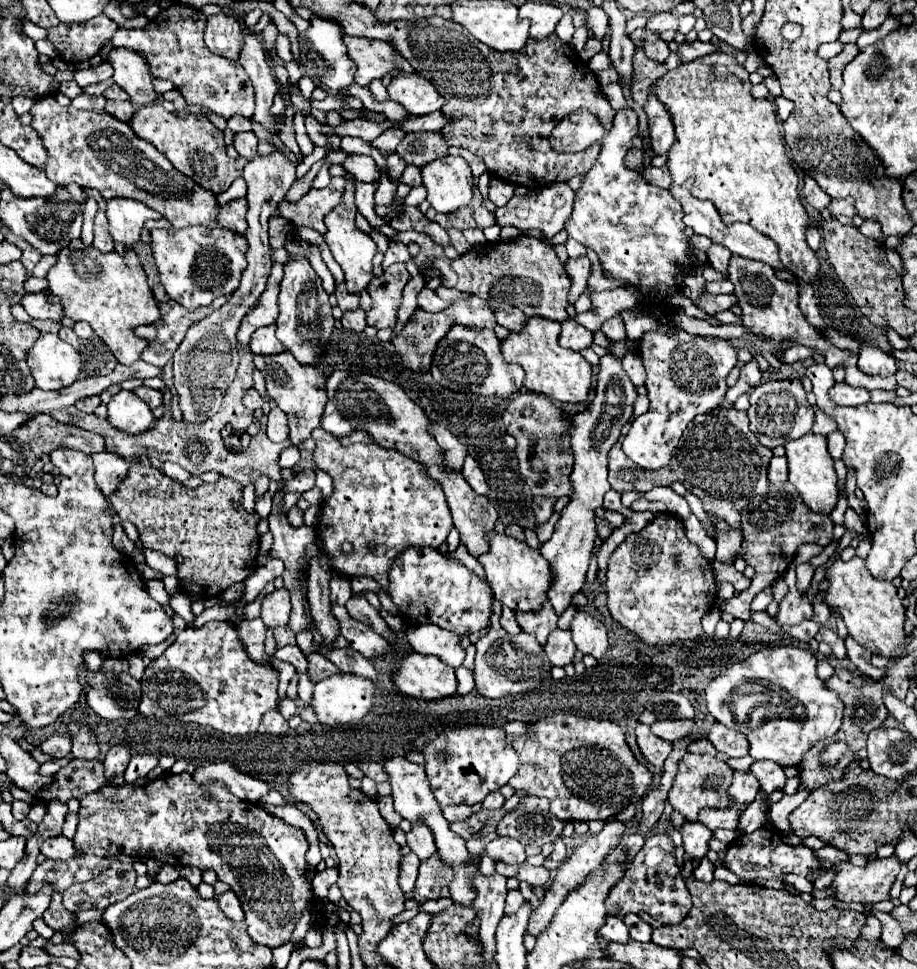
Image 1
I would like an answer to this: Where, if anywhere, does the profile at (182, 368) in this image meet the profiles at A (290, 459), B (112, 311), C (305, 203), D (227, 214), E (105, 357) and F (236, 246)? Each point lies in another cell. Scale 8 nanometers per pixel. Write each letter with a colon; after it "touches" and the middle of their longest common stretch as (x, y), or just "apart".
A: apart
B: apart
C: touches (277, 207)
D: touches (245, 215)
E: apart
F: touches (246, 263)

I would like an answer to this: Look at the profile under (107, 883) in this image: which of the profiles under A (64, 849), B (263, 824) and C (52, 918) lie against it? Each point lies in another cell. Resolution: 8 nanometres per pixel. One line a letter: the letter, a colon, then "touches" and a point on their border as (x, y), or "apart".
A: apart
B: touches (88, 879)
C: touches (65, 906)

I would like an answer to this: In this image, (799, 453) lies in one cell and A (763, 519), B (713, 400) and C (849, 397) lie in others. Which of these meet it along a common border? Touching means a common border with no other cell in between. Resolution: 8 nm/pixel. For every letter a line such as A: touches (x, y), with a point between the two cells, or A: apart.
A: touches (804, 503)
B: apart
C: apart

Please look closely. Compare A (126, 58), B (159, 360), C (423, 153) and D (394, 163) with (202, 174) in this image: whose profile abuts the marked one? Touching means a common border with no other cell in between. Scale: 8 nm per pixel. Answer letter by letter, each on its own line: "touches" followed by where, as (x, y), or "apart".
A: touches (147, 103)
B: apart
C: apart
D: apart

